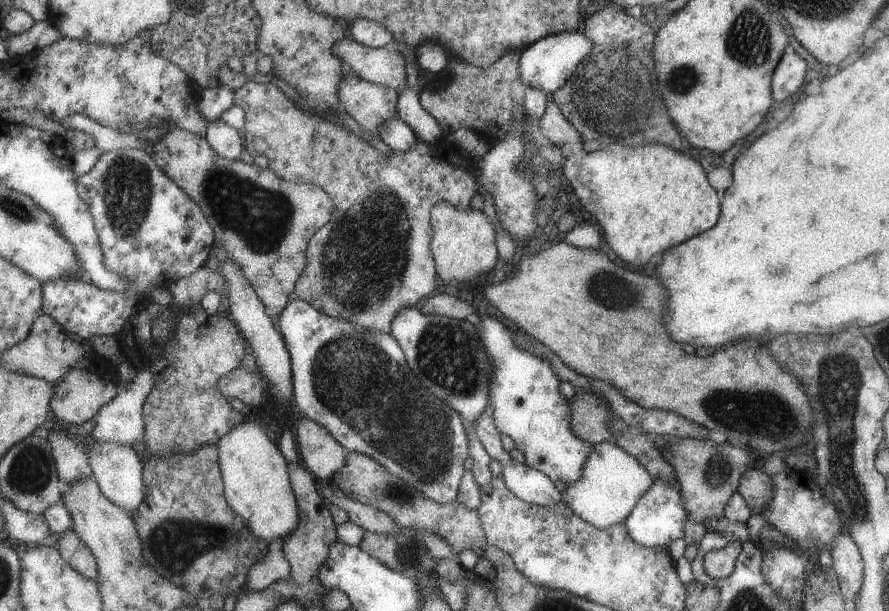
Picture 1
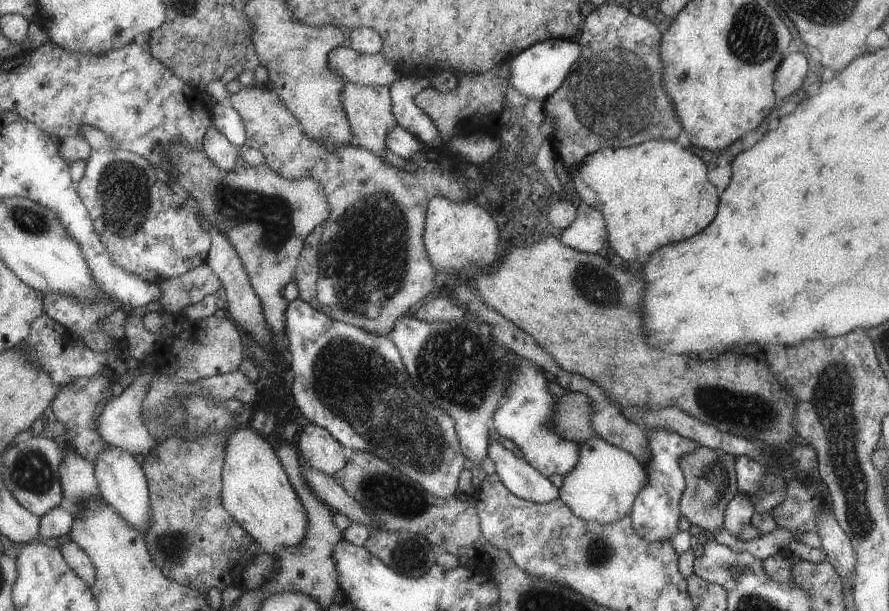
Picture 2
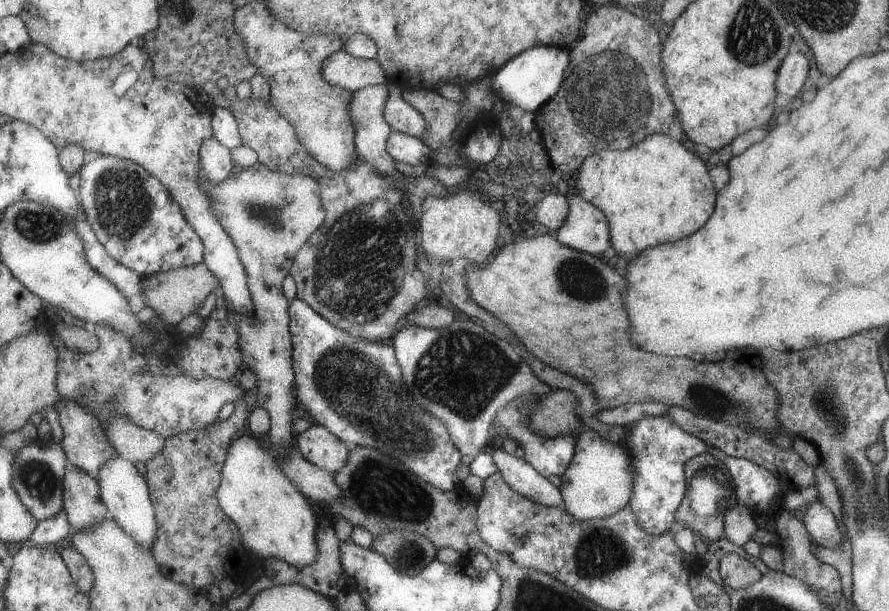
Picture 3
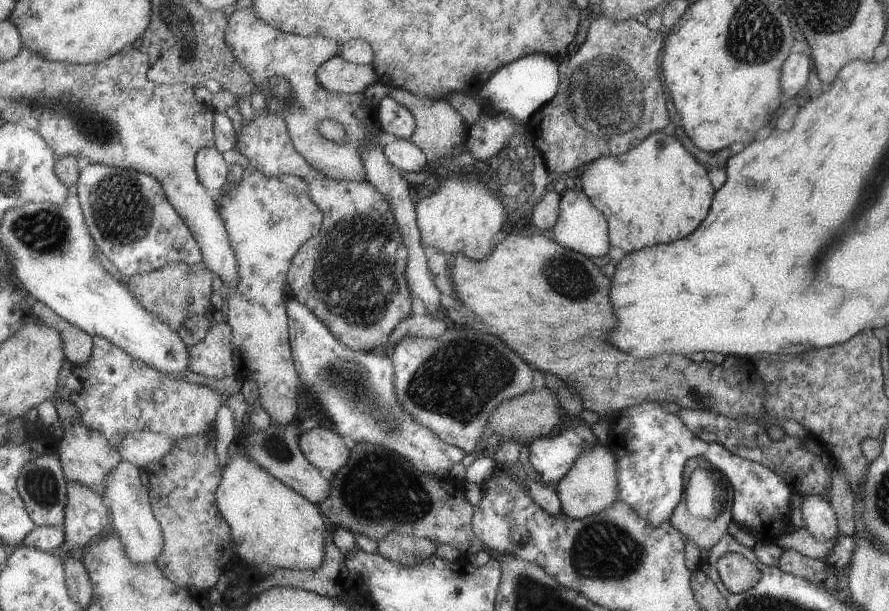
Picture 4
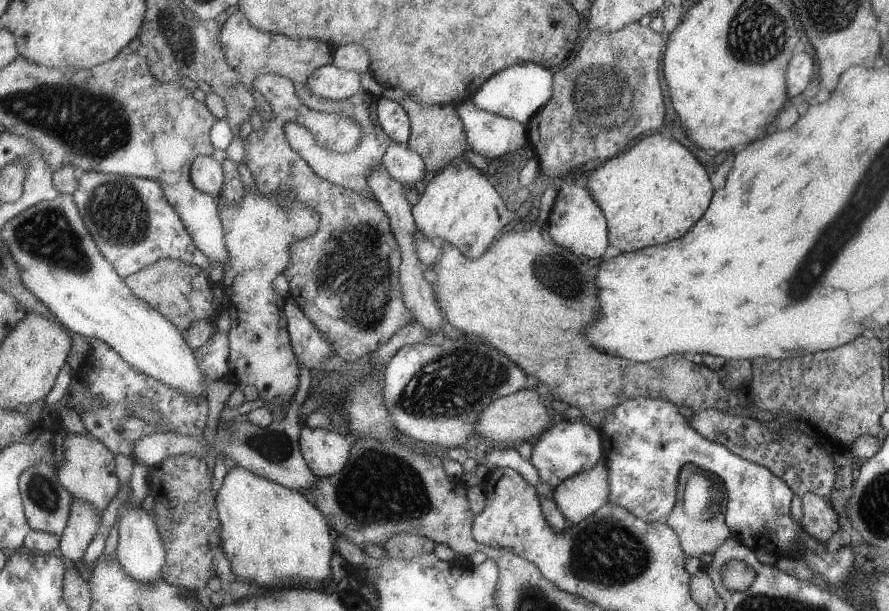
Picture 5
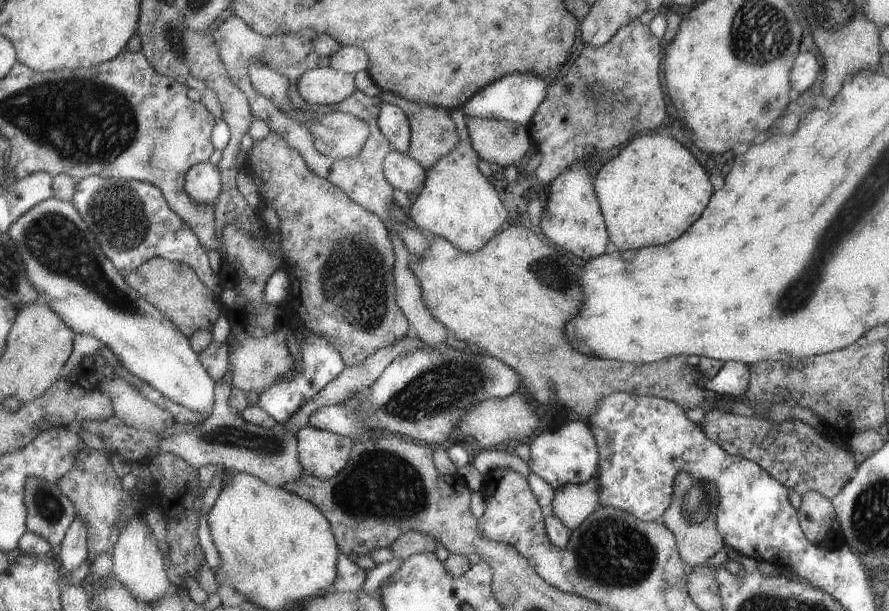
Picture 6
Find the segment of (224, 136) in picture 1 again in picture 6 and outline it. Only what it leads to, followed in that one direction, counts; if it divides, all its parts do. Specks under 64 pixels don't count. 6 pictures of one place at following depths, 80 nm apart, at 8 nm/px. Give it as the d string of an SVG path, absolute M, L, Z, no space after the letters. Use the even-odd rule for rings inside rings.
M209 161L195 164L186 174L185 190L198 205L215 206L222 188L220 168Z

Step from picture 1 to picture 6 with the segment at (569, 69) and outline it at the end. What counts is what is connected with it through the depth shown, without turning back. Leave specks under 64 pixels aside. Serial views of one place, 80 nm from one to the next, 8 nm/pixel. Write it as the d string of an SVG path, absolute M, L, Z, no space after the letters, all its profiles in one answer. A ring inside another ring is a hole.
M531 73L506 74L499 82L491 82L487 90L479 90L460 110L465 117L490 118L508 120L528 126L530 118L537 112L538 106L546 98L547 84L538 75Z

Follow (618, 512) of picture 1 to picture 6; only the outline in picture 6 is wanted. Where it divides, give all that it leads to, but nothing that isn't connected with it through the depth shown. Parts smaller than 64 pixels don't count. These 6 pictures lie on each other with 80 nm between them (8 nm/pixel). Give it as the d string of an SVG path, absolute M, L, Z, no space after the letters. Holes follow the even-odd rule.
M598 476L581 484L563 485L554 489L547 511L553 513L569 530L574 529L599 506Z

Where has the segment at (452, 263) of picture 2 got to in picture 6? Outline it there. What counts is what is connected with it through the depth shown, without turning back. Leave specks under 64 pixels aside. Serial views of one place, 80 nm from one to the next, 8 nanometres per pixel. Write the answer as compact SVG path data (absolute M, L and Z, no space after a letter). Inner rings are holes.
M449 109L458 141L451 152L443 155L426 169L426 178L416 199L407 210L414 228L423 228L433 237L447 239L466 254L481 249L493 236L493 232L505 222L507 212L499 202L497 192L477 169L478 154L470 143L464 114L460 109Z

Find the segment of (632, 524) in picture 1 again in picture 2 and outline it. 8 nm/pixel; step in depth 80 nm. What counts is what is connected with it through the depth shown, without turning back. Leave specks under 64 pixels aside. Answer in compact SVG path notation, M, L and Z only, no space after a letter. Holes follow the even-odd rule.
M665 428L644 429L649 460L641 465L645 468L646 485L643 486L642 490L639 490L638 497L635 498L627 516L630 518L634 530L642 538L645 538L646 542L660 542L670 540L678 532L677 520L681 515L678 505L686 488L680 461L685 454L699 448L699 444L683 438L682 435L673 430L665 430Z

